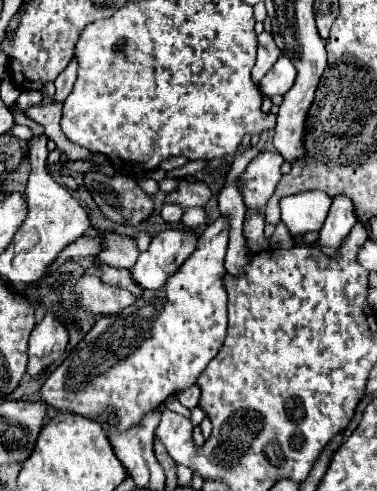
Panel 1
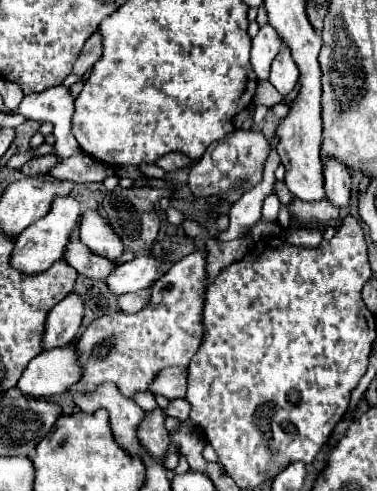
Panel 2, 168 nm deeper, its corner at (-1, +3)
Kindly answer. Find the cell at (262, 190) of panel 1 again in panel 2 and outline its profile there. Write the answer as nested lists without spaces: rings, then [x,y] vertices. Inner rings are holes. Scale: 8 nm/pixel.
[[[234,129],[234,133],[230,133],[230,137],[212,143],[202,155],[202,159],[190,169],[188,187],[192,191],[192,197],[194,199],[206,199],[212,195],[220,195],[228,203],[236,203],[244,191],[252,189],[254,185],[258,185],[262,181],[262,169],[264,169],[268,151],[270,151],[270,145],[268,145],[266,137],[262,135],[262,131],[258,131],[258,129]],[[223,141],[238,149],[238,161],[236,161],[234,169],[230,169],[228,173],[218,171],[212,160],[212,151]]]

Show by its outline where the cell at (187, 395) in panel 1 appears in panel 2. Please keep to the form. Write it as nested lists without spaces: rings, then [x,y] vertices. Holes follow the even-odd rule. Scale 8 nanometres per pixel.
[[[174,399],[168,403],[168,407],[164,409],[166,417],[174,417],[178,421],[186,421],[190,413],[190,403],[186,399]]]

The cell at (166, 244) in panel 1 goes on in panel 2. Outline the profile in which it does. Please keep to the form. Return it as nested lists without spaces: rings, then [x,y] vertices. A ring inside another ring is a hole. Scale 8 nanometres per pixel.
[[[142,255],[134,257],[132,261],[118,265],[114,273],[106,279],[106,285],[110,293],[116,297],[124,293],[134,293],[138,289],[148,289],[158,277],[160,277],[160,261],[154,259],[152,255]]]

